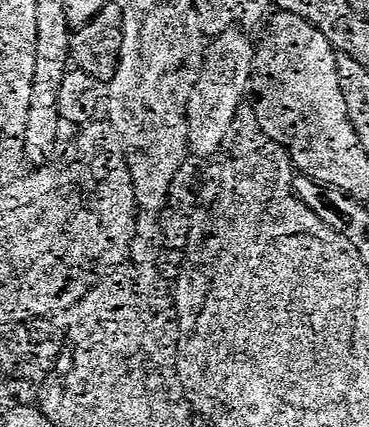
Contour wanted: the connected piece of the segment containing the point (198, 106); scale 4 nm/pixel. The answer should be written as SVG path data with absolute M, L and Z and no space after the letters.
M242 29L227 30L210 39L207 55L201 68L201 76L197 80L197 88L193 88L193 96L189 96L187 123L189 124L189 140L187 145L194 157L210 160L224 149L228 141L231 125L237 116L239 107L244 105L243 98L253 86L255 67L257 65L257 46L243 35Z

